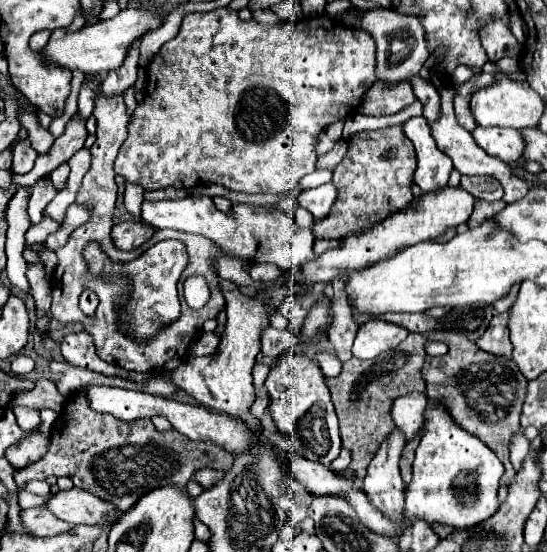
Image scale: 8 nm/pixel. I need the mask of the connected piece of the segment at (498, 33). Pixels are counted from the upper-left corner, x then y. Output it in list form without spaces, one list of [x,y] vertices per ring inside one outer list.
[[[494,20],[492,24],[484,26],[480,30],[480,42],[488,58],[494,62],[506,56],[518,56],[520,52],[520,42],[514,38],[504,20]]]

